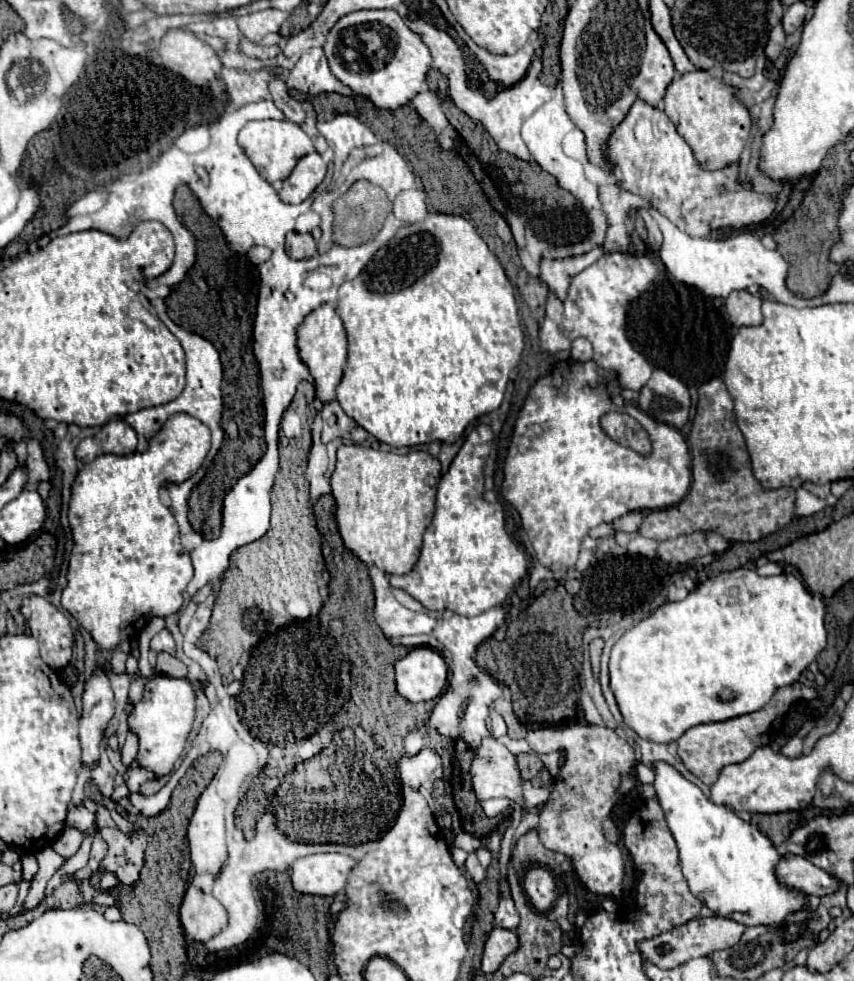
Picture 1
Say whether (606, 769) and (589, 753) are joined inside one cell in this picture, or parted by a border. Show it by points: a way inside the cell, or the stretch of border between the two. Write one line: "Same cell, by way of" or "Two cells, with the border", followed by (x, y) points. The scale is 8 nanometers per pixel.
Same cell, by way of (598, 763)

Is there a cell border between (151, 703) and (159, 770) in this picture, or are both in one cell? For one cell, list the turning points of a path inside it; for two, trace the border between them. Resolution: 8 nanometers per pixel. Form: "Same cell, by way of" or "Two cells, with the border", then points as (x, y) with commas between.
Same cell, by way of (164, 736)

